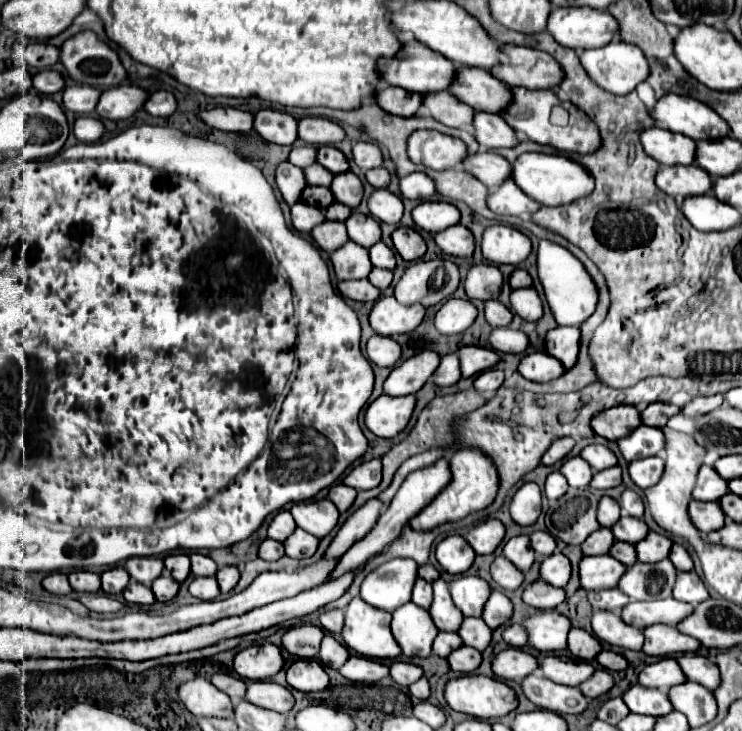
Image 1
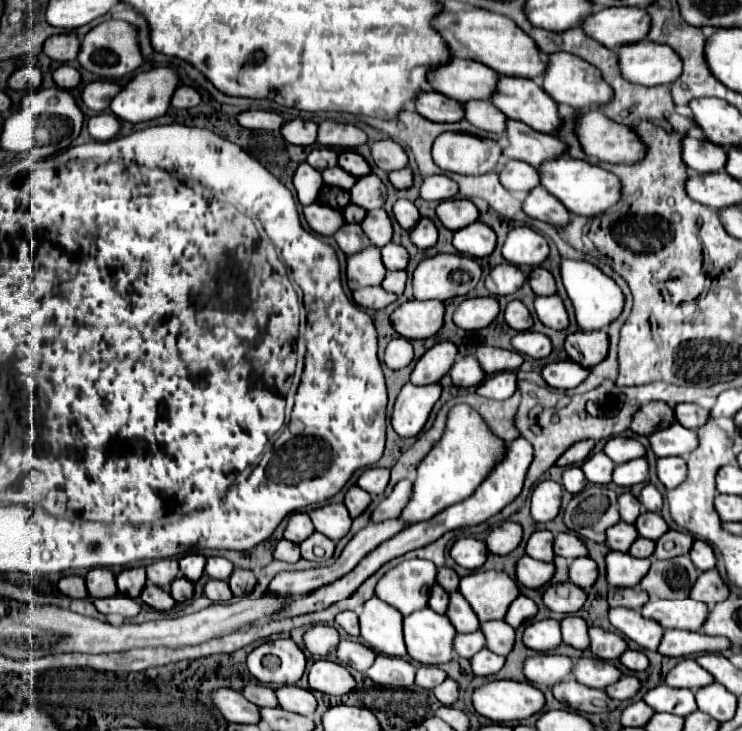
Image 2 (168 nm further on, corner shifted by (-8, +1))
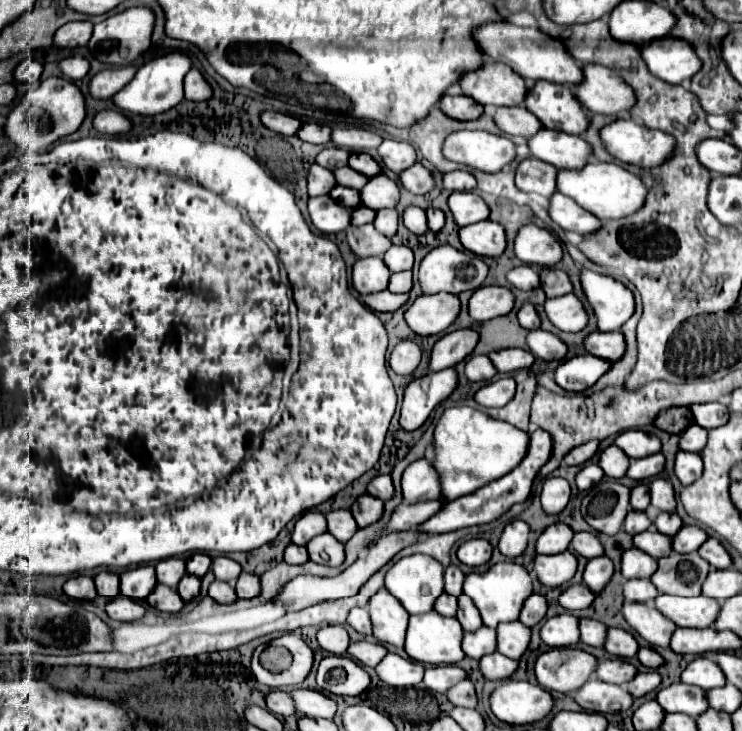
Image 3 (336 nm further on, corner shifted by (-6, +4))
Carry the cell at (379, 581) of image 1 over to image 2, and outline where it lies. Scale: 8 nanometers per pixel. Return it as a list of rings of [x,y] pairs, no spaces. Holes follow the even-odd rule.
[[[412,559],[386,571],[378,585],[376,597],[396,607],[402,615],[428,605],[428,589],[436,583],[436,565],[432,561]]]

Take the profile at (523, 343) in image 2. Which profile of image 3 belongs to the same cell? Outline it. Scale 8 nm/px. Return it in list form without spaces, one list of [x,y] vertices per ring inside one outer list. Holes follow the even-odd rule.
[[[534,330],[528,332],[528,348],[542,360],[550,362],[550,360],[562,360],[568,354],[568,346],[552,332],[546,330]]]

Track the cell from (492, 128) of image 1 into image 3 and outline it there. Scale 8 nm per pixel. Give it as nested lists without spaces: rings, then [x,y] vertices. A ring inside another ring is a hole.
[[[540,130],[528,140],[530,152],[562,170],[580,170],[592,156],[592,146],[582,136],[570,136],[558,130]]]

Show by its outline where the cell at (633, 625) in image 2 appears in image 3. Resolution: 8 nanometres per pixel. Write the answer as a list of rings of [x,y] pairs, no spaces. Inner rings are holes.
[[[624,602],[624,618],[626,622],[652,646],[668,646],[670,638],[676,630],[676,624],[668,620],[664,614],[658,614],[654,606]]]

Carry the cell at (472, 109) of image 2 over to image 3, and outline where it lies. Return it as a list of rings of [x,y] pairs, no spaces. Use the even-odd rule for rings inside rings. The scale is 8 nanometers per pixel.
[[[524,106],[492,110],[492,118],[502,132],[512,134],[512,136],[532,138],[536,132],[540,132],[544,128],[542,122],[530,110],[526,110]]]

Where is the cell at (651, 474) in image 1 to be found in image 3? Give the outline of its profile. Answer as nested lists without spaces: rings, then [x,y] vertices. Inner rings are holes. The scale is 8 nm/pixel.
[[[678,452],[676,454],[676,476],[680,478],[682,486],[692,484],[696,478],[702,476],[702,456],[696,452]]]

